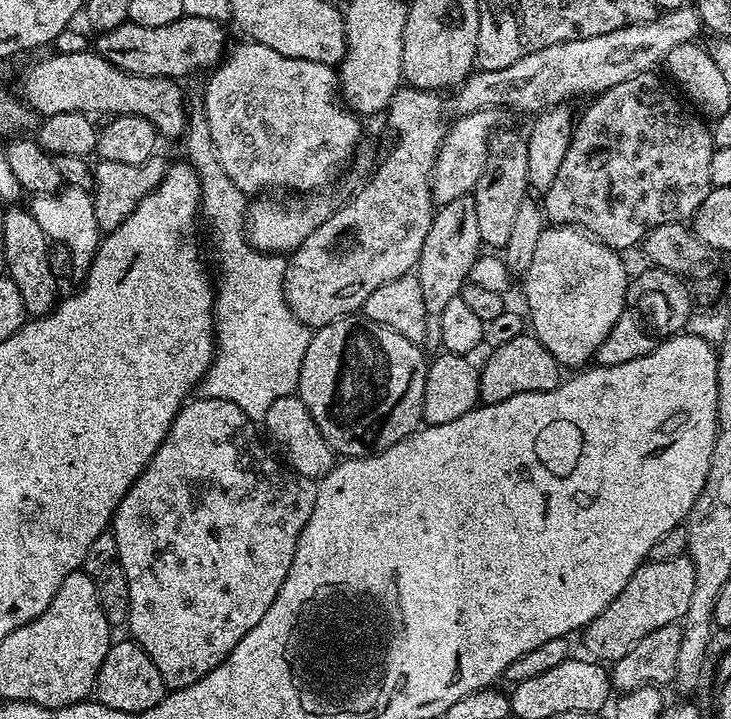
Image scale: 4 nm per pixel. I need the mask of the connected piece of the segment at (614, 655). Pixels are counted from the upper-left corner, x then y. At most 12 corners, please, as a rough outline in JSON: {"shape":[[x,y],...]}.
{"shape":[[691,555],[649,559],[582,629],[596,662],[683,621]]}

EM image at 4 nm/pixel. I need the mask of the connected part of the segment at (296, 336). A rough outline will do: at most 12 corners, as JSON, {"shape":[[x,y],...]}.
{"shape":[[199,95],[182,143],[220,267],[198,385],[254,422],[296,392],[313,329],[287,259],[248,238]]}

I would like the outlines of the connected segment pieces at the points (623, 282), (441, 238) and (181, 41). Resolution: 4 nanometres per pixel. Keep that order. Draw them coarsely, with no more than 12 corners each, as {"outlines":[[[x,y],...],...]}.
{"outlines":[[[548,226],[522,276],[531,331],[565,369],[630,300],[617,249]],[[475,195],[435,209],[418,275],[429,349],[482,245]],[[219,20],[131,22],[94,51],[135,76],[181,78],[226,55]]]}

